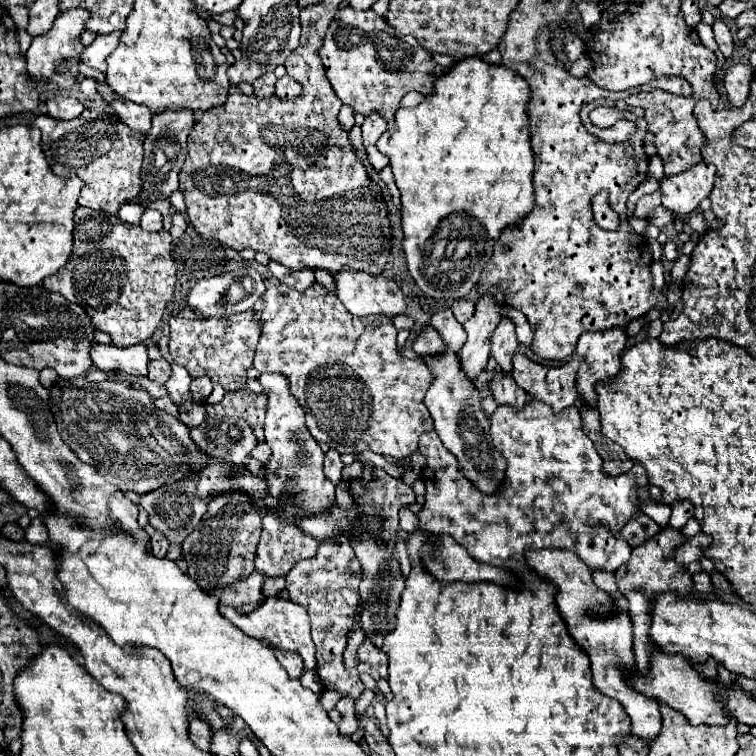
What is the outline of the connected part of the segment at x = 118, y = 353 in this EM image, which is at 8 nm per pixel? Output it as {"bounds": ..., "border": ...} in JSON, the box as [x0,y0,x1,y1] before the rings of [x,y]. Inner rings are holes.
{"bounds":[90,344,148,376],"border":[[[94,344],[90,348],[92,360],[96,368],[110,372],[110,370],[122,370],[130,376],[148,376],[148,356],[146,348],[142,344],[138,346],[128,346],[128,348],[118,348],[118,346],[104,346],[104,344]]]}

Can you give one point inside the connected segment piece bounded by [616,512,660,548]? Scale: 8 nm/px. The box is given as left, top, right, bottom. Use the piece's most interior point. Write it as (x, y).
(641, 528)

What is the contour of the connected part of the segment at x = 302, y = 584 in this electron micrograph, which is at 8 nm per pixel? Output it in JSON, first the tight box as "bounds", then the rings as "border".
{"bounds":[286,544,364,736],"border":[[[320,544],[314,558],[298,562],[286,576],[286,590],[290,594],[290,600],[302,604],[312,620],[312,640],[316,644],[316,674],[326,690],[342,692],[342,700],[336,706],[336,710],[342,714],[342,722],[338,724],[338,728],[342,734],[348,736],[354,730],[358,730],[354,700],[364,690],[364,684],[360,682],[358,674],[350,674],[344,668],[342,660],[342,652],[348,640],[348,630],[354,624],[354,614],[360,604],[360,594],[358,594],[360,580],[362,580],[362,568],[350,544],[340,544],[340,548],[336,548],[336,544]]]}

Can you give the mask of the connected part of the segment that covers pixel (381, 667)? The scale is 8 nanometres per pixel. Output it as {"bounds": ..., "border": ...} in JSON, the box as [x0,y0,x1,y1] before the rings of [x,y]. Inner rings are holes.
{"bounds":[358,640,388,678],"border":[[[364,640],[364,644],[358,648],[358,658],[368,662],[380,674],[380,678],[388,678],[388,656],[370,640]]]}

